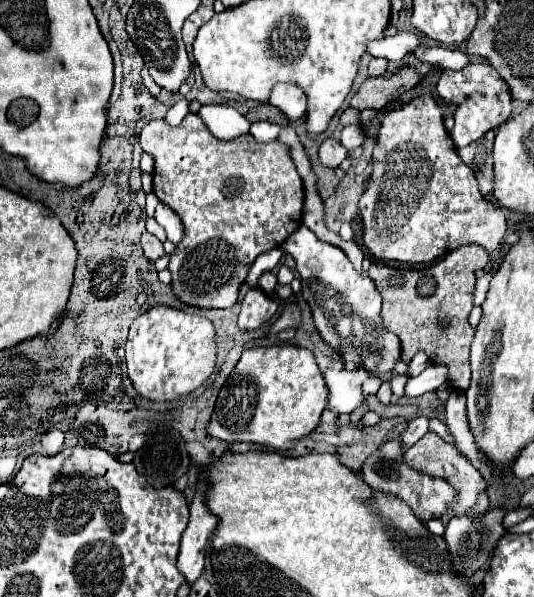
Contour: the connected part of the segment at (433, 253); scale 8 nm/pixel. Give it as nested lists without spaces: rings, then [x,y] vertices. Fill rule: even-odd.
[[[433,98],[411,100],[397,110],[385,112],[373,150],[371,182],[359,200],[359,214],[363,220],[365,246],[375,258],[411,264],[433,262],[465,244],[479,244],[489,254],[497,252],[503,246],[507,230],[503,210],[481,196],[473,170],[459,158],[451,136],[445,132],[441,110]]]

